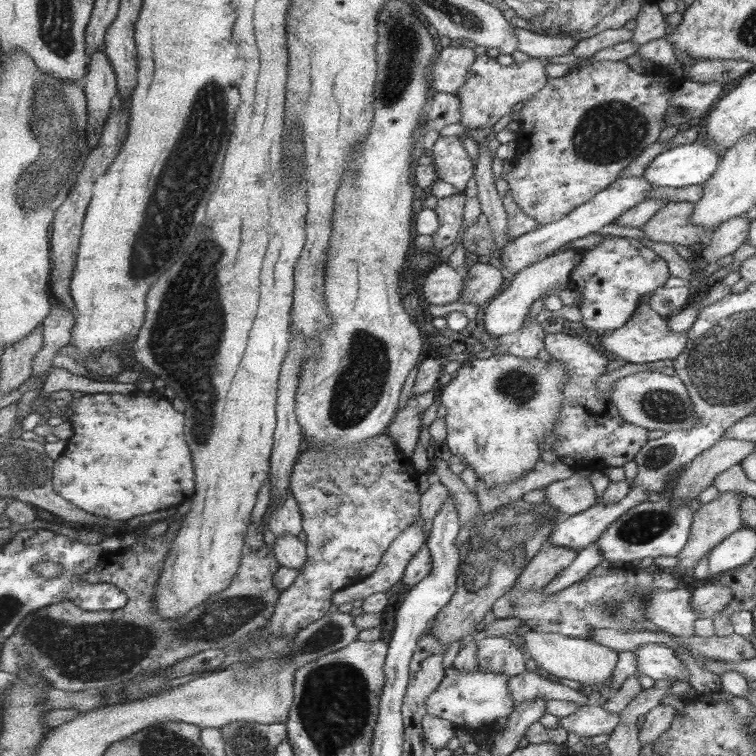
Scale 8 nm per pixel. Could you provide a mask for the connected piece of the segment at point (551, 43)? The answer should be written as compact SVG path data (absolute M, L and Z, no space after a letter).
M514 27L514 35L518 39L518 51L531 58L551 58L562 56L572 51L578 39L564 36L547 36Z

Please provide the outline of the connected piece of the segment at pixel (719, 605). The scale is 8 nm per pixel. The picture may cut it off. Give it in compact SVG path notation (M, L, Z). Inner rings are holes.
M707 583L692 590L690 604L698 617L713 617L733 599L730 587Z

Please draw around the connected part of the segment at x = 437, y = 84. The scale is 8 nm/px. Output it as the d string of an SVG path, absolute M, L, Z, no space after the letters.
M467 43L444 47L430 69L435 92L455 94L458 88L464 84L476 55L473 46Z

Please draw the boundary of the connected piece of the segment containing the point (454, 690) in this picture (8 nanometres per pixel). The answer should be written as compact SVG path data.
M450 667L444 678L426 699L427 712L453 722L457 728L470 732L470 728L484 728L496 718L506 718L516 705L510 693L509 675L484 670L458 670Z

